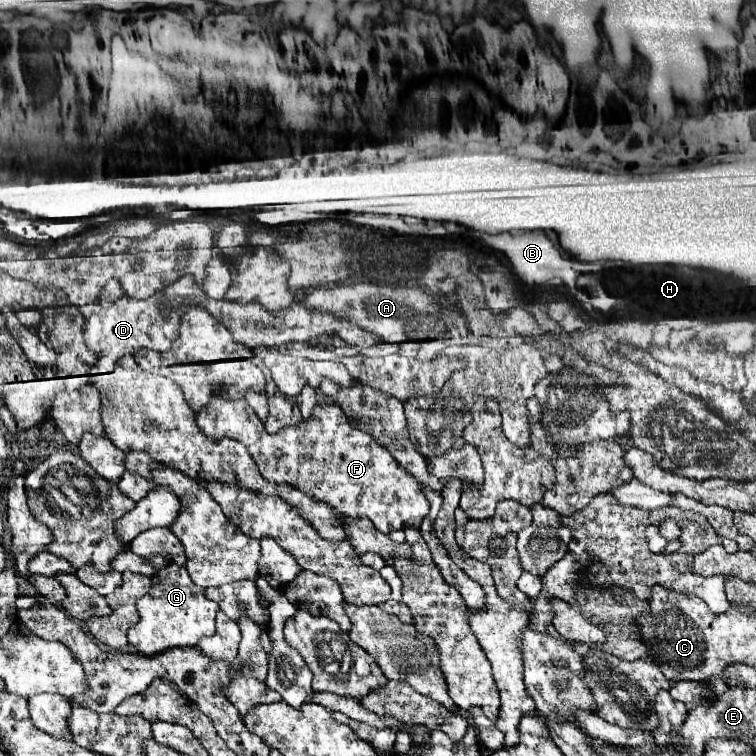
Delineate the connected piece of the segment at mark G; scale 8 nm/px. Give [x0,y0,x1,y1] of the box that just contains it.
[128,564,218,656]

